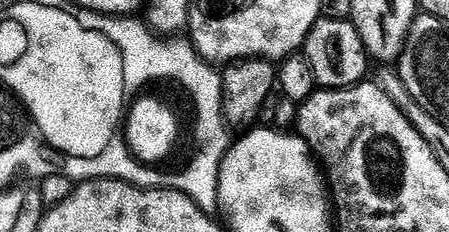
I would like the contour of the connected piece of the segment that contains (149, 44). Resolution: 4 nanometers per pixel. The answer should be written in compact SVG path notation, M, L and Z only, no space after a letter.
M134 18L119 19L117 24L116 43L120 50L124 88L113 134L110 134L106 146L92 156L72 154L48 138L48 176L64 174L75 182L109 178L126 180L139 188L171 188L191 196L203 212L213 213L213 208L219 207L218 172L232 143L232 132L222 113L219 69L203 60L189 43L169 44L166 41L169 39L159 38L143 23L137 24Z

